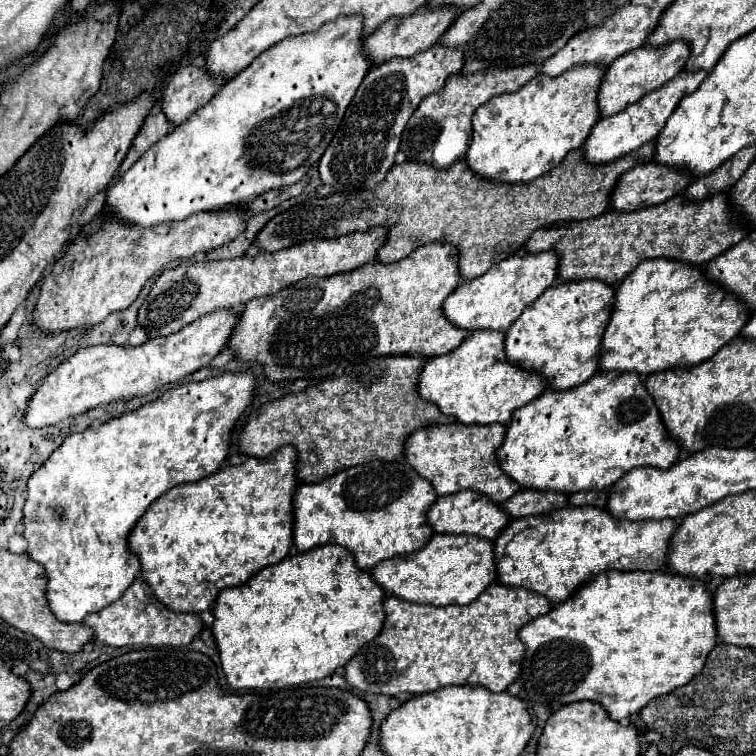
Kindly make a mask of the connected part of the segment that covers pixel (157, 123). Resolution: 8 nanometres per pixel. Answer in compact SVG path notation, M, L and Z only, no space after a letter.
M162 111L150 113L150 115L144 119L138 135L134 137L134 141L132 141L132 145L130 145L130 151L128 151L126 159L122 161L118 173L124 175L124 173L138 161L138 157L142 157L142 155L148 151L148 147L154 145L156 141L160 141L166 133L170 133L170 123L166 121L164 113L162 113Z

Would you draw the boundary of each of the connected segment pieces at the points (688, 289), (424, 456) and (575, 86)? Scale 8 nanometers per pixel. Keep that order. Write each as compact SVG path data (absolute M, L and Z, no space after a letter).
M648 259L646 263L638 265L614 293L610 321L600 345L598 367L600 371L634 371L648 377L658 371L698 365L710 359L728 341L738 337L748 317L746 307L734 299L734 295L728 295L724 289L702 277L702 269L686 267L686 263L674 263L668 259Z
M432 425L414 431L404 441L404 459L414 471L432 483L438 495L452 495L462 489L470 489L486 495L494 503L504 503L520 487L514 483L494 461L496 447L504 439L506 425Z
M574 67L572 71L566 71L566 75L560 75L556 79L550 79L548 75L536 75L518 91L494 97L488 103L480 105L472 117L474 135L466 153L468 167L474 169L478 177L496 183L528 183L556 167L568 151L582 147L592 125L598 121L596 91L604 71L604 67Z

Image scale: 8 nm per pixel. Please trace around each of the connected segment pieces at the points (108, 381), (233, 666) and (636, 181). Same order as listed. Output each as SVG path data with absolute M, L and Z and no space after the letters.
M214 311L194 323L186 325L182 331L150 339L138 347L118 347L118 345L96 345L78 349L70 359L46 375L24 411L24 425L32 429L56 425L62 419L78 417L90 409L110 405L114 401L130 401L134 397L148 395L168 383L176 383L182 377L206 367L228 343L230 333L236 323L236 313Z
M322 545L306 553L292 553L280 563L264 567L244 585L222 589L212 607L212 635L226 683L236 691L284 689L332 675L338 667L344 667L364 643L380 633L384 623L382 601L384 591L372 581L370 573L358 569L350 551L338 545Z
M636 165L618 179L610 195L610 207L614 211L638 211L638 207L664 203L684 191L690 181L690 175L664 165Z

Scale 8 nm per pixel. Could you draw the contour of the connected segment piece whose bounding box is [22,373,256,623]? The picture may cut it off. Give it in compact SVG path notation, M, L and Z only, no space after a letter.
M224 373L224 375L218 375L218 377L212 377L212 379L206 379L206 381L200 381L200 383L184 383L184 385L178 385L170 391L166 391L160 399L152 401L152 403L146 403L142 405L140 409L136 411L130 411L130 413L124 413L120 417L114 417L106 423L102 423L96 431L82 431L82 433L72 433L70 437L66 437L62 441L62 445L50 455L50 459L46 459L46 463L42 463L42 467L38 471L34 471L34 477L28 479L28 499L26 499L26 505L24 505L24 539L28 541L28 549L26 549L26 555L40 563L46 571L46 601L48 601L48 607L50 611L58 617L58 621L64 621L64 623L80 623L88 613L96 613L100 609L104 609L106 605L114 603L128 587L130 583L136 579L136 575L140 573L140 561L138 557L134 557L128 547L126 547L126 537L130 533L130 529L136 525L136 521L144 515L144 511L150 507L150 503L154 499L158 499L162 493L166 493L168 489L176 487L176 485L182 485L182 483L192 483L192 481L200 481L202 477L208 477L212 475L214 471L218 471L220 463L224 461L226 453L228 453L228 445L230 445L230 431L234 427L234 423L238 421L238 417L244 413L244 409L252 403L252 395L254 395L254 387L256 387L256 381L250 373Z

